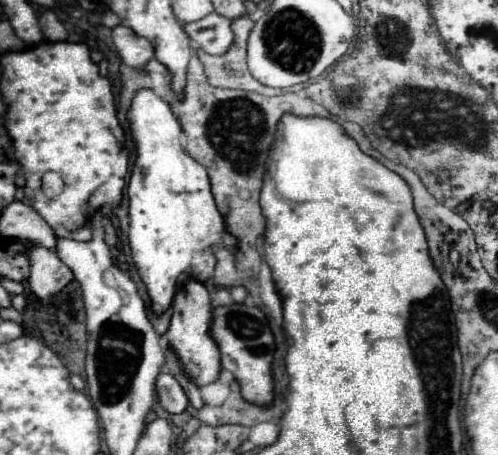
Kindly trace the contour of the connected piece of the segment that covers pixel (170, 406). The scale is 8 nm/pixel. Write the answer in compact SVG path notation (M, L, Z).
M168 372L158 374L156 394L158 394L158 400L164 406L164 410L170 412L170 414L180 414L180 412L184 412L188 408L188 398L186 398L182 386Z

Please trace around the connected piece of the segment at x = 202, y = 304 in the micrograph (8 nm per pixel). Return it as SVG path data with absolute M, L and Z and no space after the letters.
M188 276L182 282L182 286L180 286L176 298L174 298L174 314L172 314L172 320L170 320L170 328L162 336L162 342L166 342L170 348L174 348L174 352L178 354L184 370L188 372L188 376L192 378L192 382L196 386L212 384L214 380L218 380L220 370L222 370L220 350L210 336L210 322L212 322L210 292L208 292L206 284Z

